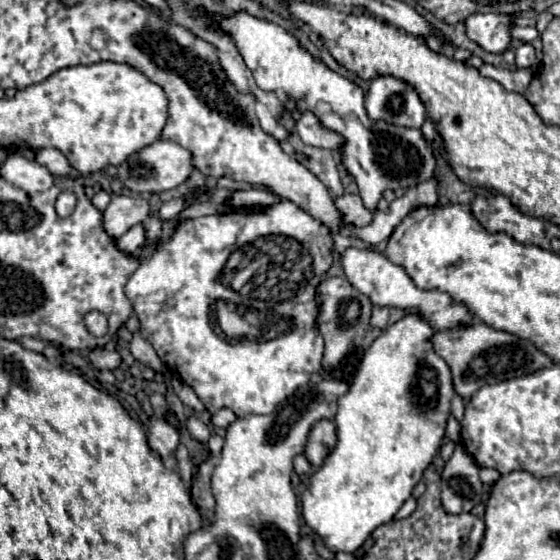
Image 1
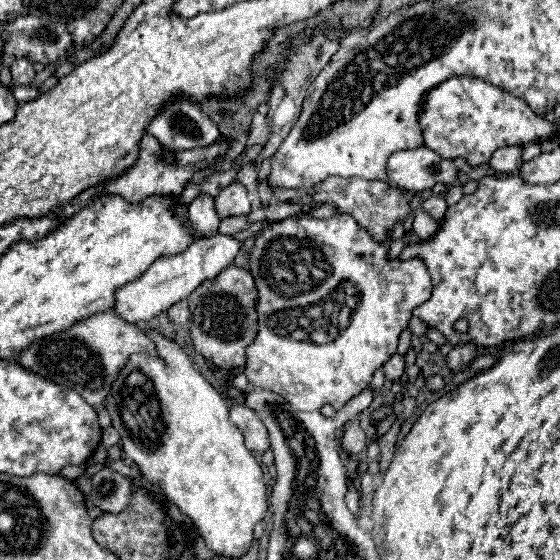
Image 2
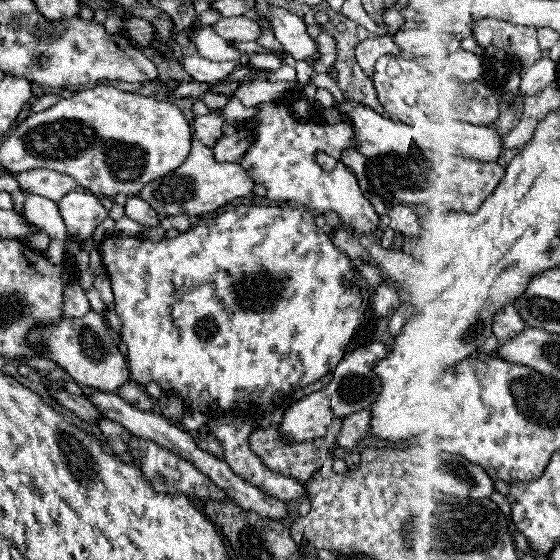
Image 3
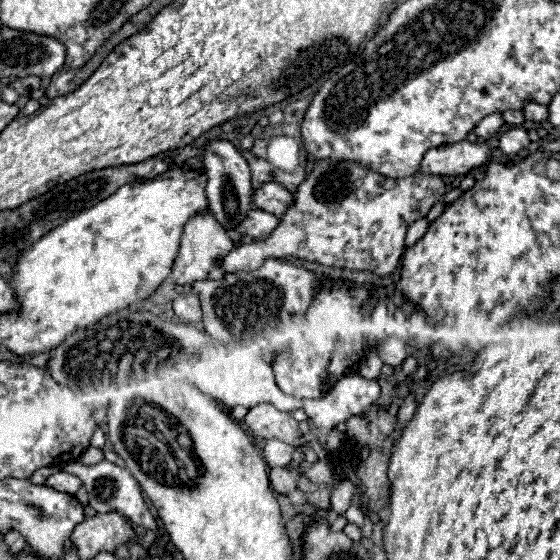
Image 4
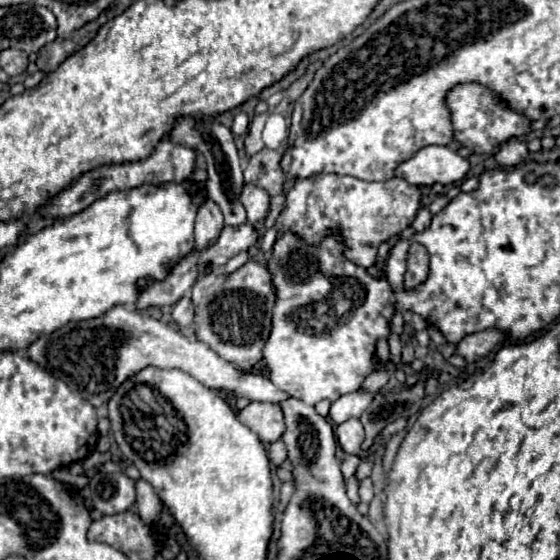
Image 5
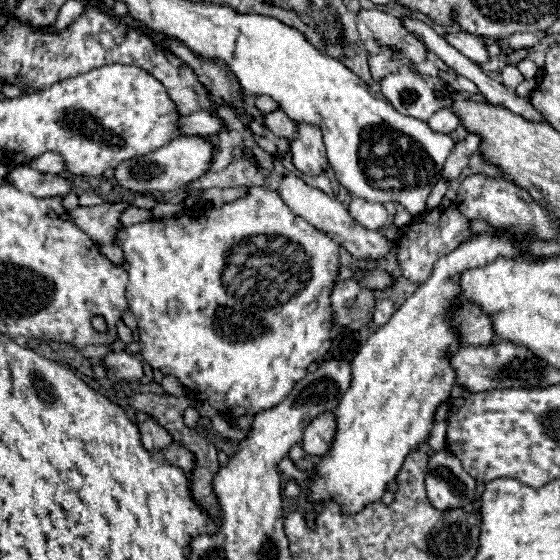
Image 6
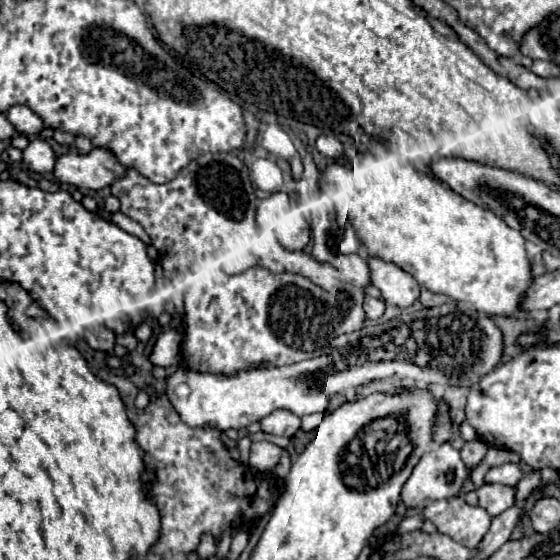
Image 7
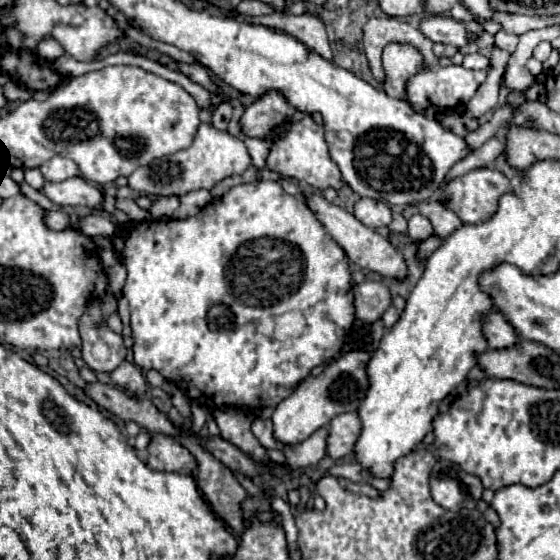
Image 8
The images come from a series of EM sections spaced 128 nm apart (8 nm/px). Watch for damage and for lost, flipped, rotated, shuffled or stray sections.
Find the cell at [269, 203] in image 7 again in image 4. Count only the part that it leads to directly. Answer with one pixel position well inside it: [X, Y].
[272, 198]

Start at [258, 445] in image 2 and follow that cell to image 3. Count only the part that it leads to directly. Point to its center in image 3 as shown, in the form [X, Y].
[355, 431]

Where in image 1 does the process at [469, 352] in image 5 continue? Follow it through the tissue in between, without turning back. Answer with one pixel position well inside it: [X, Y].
[101, 358]

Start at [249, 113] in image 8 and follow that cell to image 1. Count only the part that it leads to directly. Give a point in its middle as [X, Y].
[311, 133]

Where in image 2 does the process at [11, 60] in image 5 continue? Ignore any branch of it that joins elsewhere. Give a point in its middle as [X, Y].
[22, 71]

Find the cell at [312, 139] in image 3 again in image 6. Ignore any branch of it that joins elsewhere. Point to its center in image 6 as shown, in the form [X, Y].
[309, 155]

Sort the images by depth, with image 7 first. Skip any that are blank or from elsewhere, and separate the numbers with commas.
7, 4, 5, 2, 1, 6, 8, 3

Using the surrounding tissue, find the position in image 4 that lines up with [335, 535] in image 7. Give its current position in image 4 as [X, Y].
[220, 550]

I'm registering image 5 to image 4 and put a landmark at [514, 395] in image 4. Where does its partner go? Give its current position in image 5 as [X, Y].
[526, 394]

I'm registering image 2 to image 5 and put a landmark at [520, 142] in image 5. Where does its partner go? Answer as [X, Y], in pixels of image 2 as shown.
[518, 145]

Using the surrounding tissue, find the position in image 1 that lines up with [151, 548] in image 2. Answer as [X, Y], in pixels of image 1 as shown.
[418, 556]

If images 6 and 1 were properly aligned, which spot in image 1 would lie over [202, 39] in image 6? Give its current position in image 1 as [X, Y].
[212, 34]

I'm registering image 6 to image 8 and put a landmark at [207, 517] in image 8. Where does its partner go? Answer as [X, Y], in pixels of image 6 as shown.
[202, 510]

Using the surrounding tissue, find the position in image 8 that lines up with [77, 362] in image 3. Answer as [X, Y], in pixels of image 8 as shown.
[80, 345]

